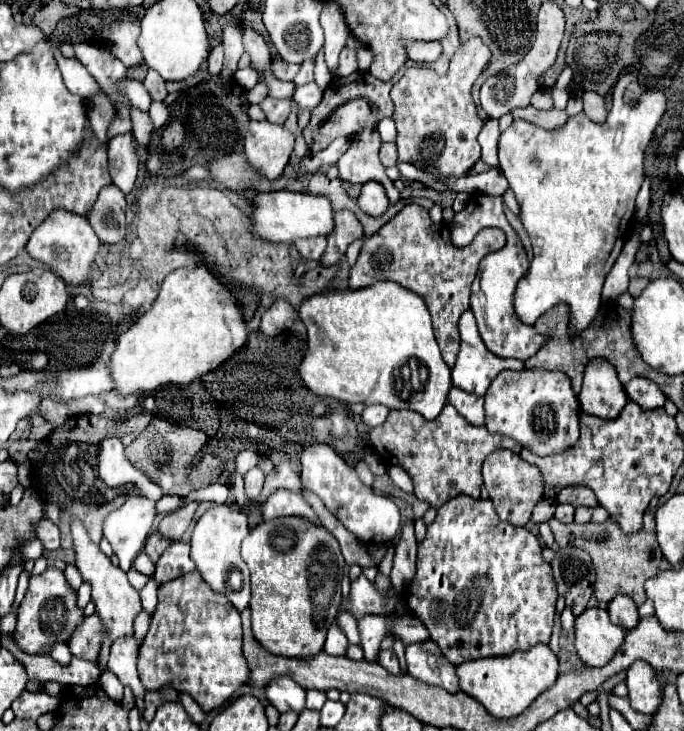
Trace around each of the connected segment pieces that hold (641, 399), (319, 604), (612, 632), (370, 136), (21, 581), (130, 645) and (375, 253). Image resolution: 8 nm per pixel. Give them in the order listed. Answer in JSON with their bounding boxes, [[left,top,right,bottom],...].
[[625,377,665,409],[241,517,345,657],[575,607,625,667],[339,127,399,201],[13,569,29,609],[109,637,146,698],[349,203,505,367]]

